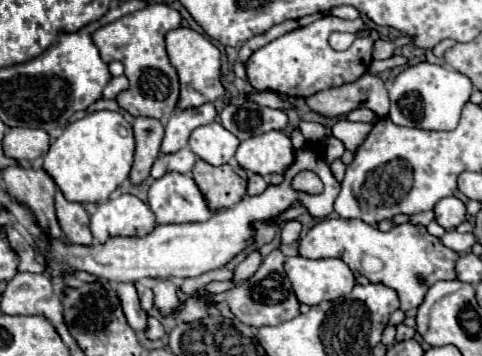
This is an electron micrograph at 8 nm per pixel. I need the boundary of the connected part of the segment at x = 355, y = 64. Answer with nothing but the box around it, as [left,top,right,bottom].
[246,16,380,96]

